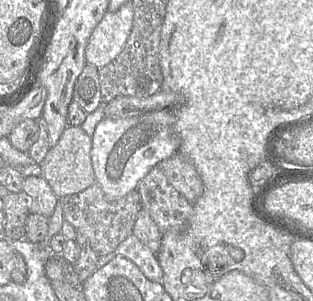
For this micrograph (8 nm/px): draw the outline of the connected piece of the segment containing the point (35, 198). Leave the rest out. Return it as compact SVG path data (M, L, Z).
M42 175L25 177L22 192L29 198L30 213L52 216L59 198Z

